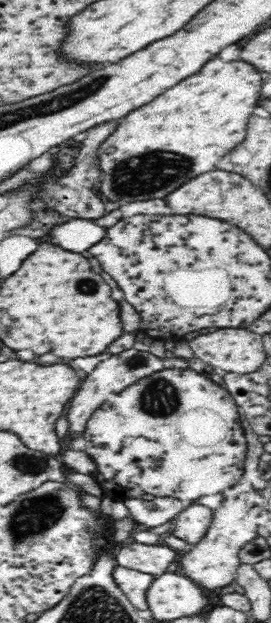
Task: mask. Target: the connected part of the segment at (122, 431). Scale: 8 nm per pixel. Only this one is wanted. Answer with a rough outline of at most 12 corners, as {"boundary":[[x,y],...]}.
{"boundary":[[190,367],[141,378],[87,422],[120,501],[191,504],[245,472],[233,395]]}

